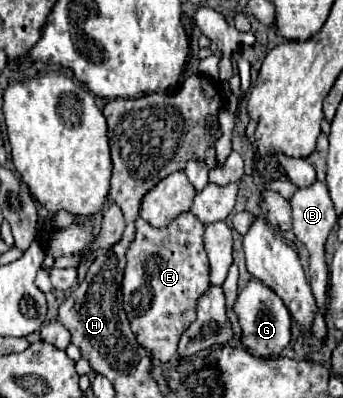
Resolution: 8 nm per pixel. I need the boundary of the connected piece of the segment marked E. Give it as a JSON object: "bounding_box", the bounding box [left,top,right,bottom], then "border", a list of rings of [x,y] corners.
{"bounding_box":[122,211,210,363],"border":[[[188,211],[182,213],[178,219],[174,219],[166,229],[156,229],[148,225],[144,219],[136,221],[136,239],[132,241],[126,259],[126,273],[122,283],[122,303],[124,311],[128,315],[132,333],[136,335],[136,341],[160,363],[168,363],[176,357],[176,347],[180,335],[194,323],[196,319],[196,301],[198,297],[210,287],[208,281],[208,257],[204,251],[204,225]]]}

